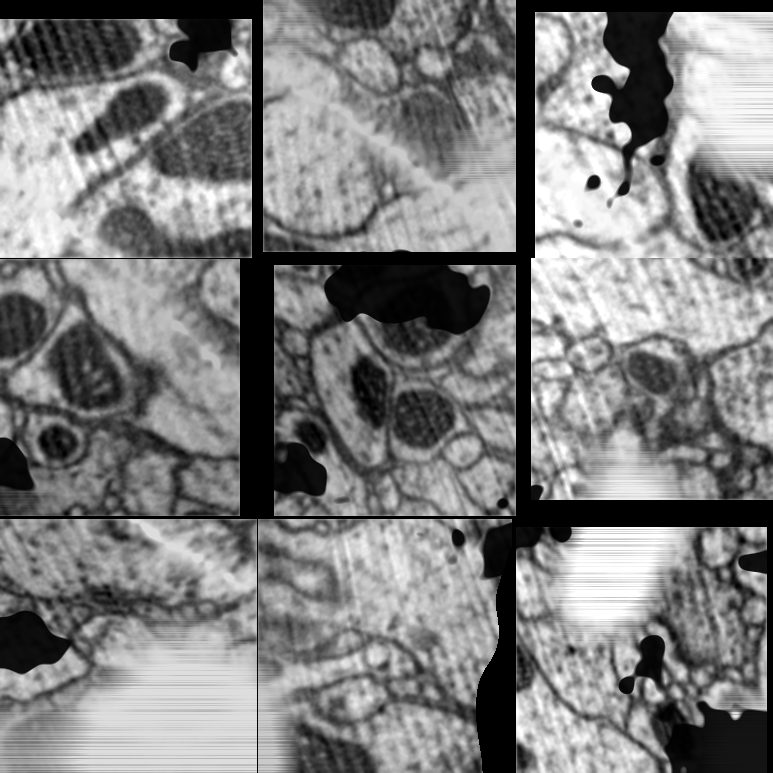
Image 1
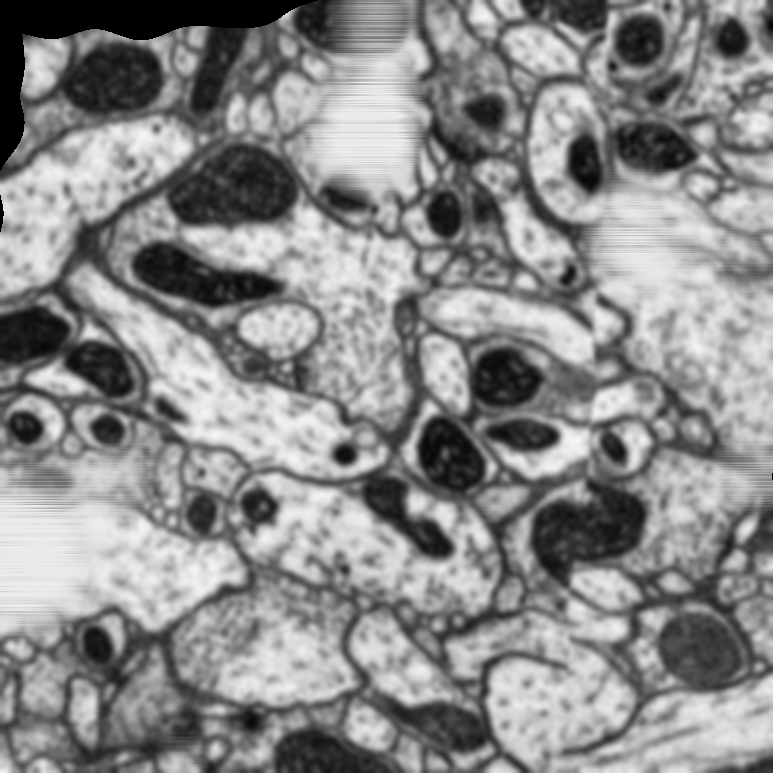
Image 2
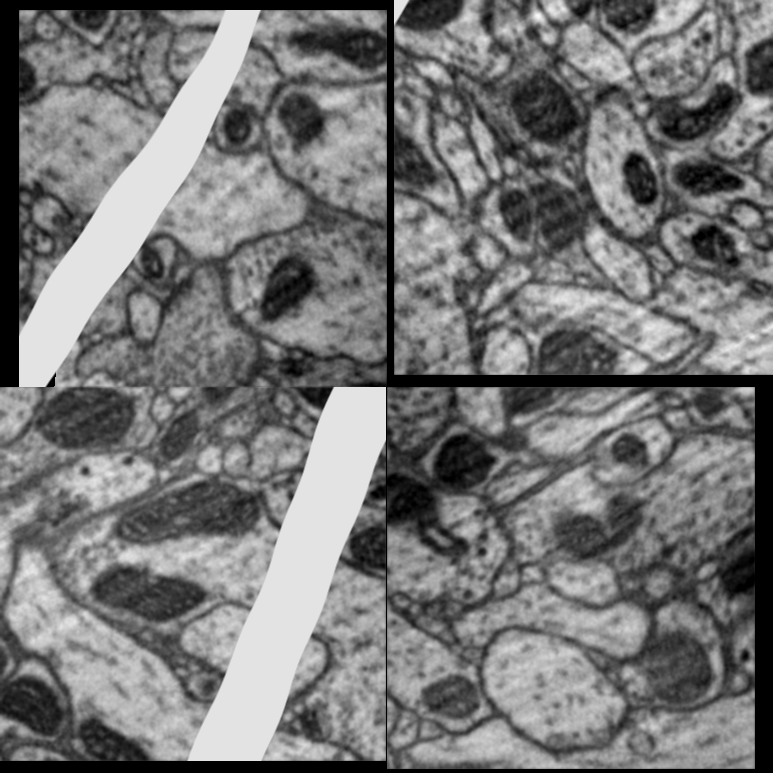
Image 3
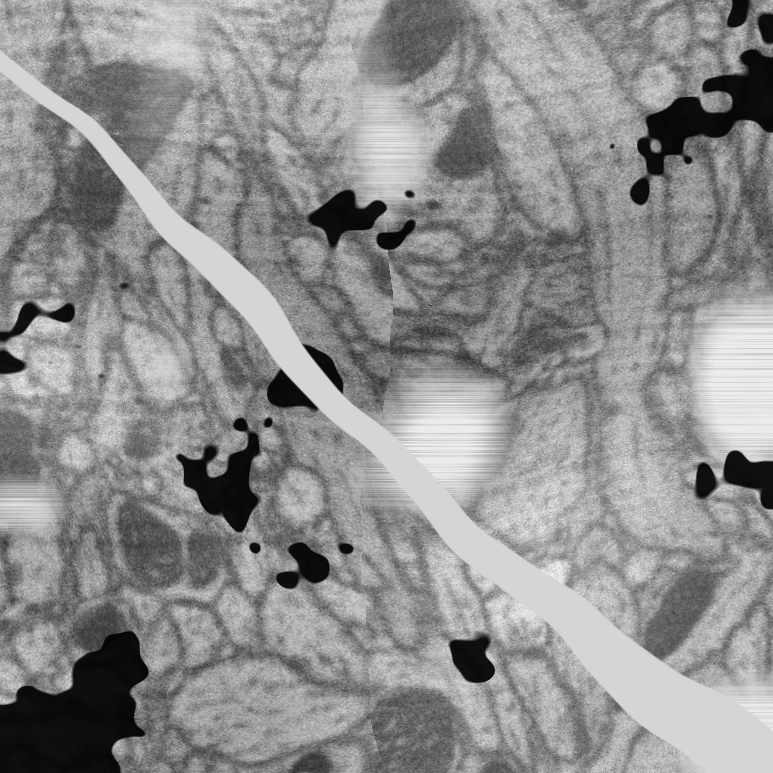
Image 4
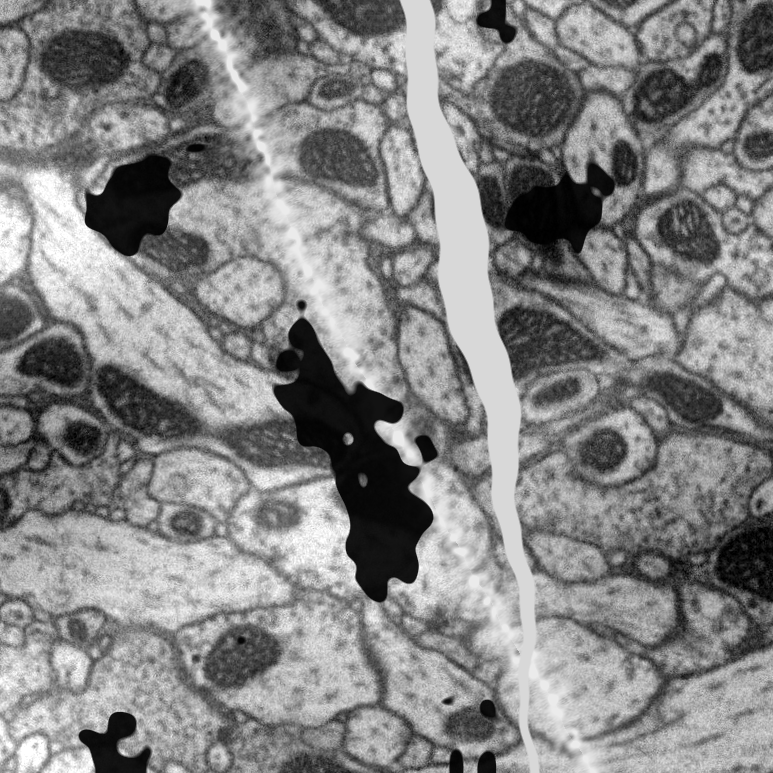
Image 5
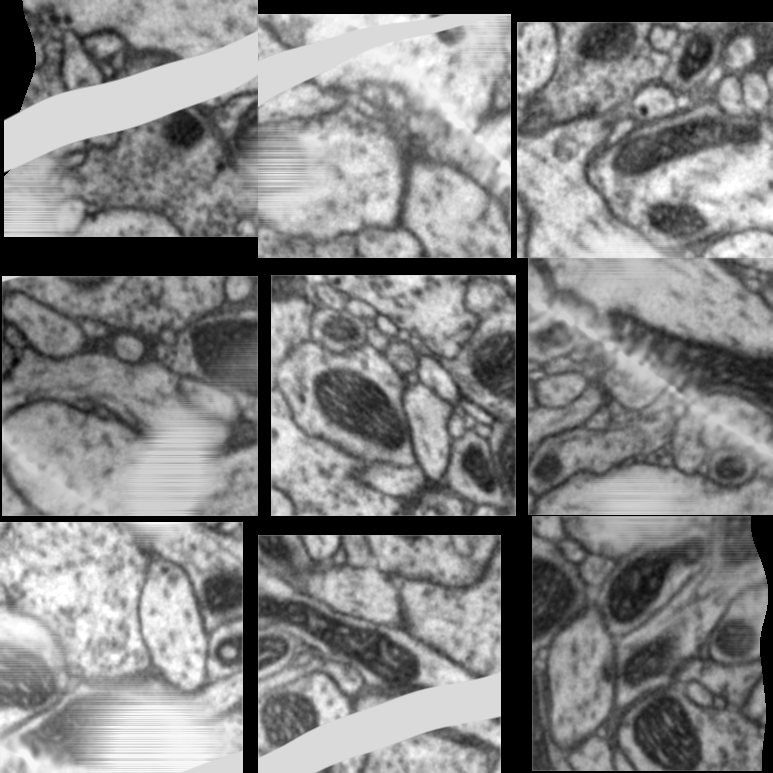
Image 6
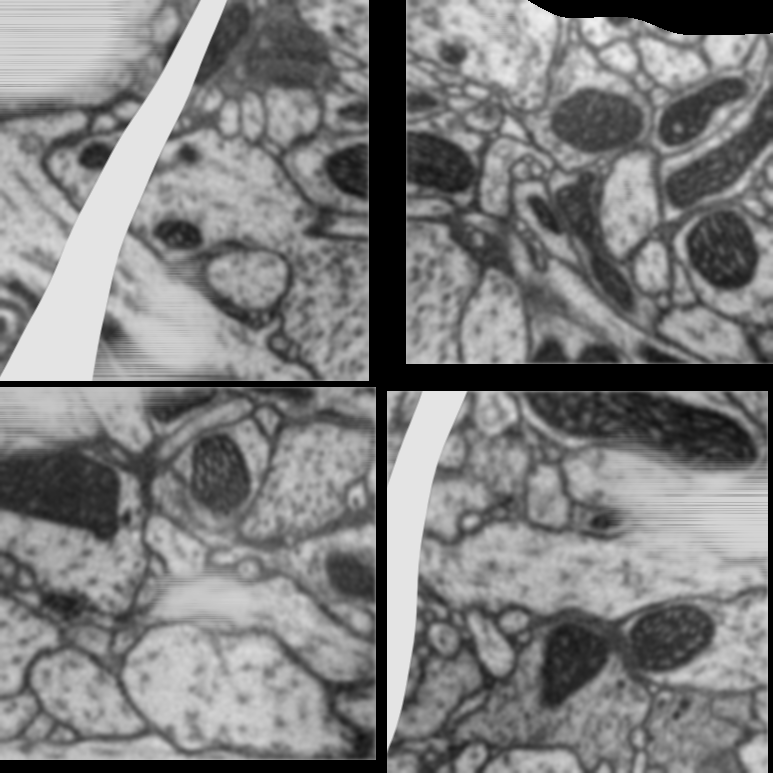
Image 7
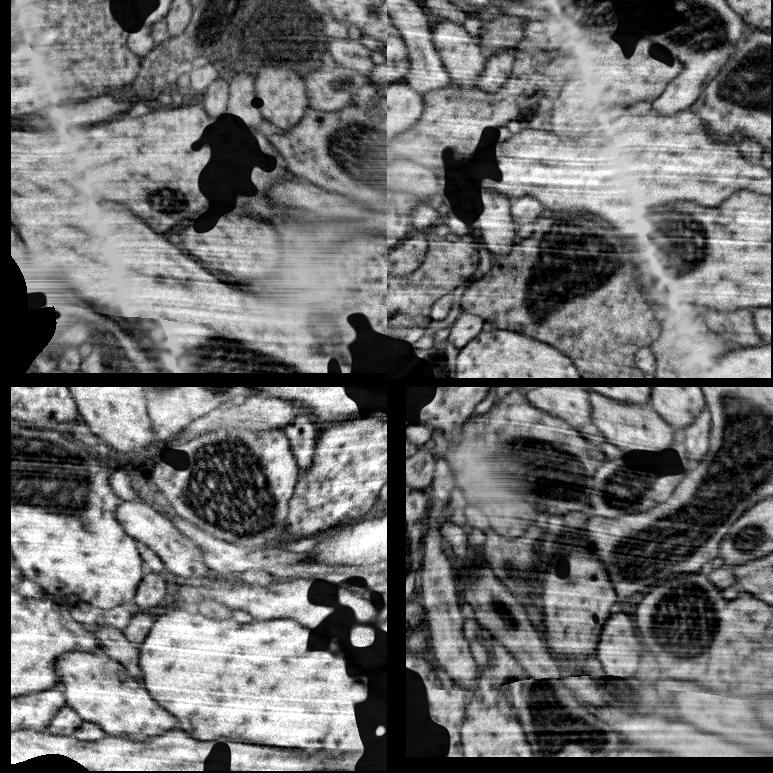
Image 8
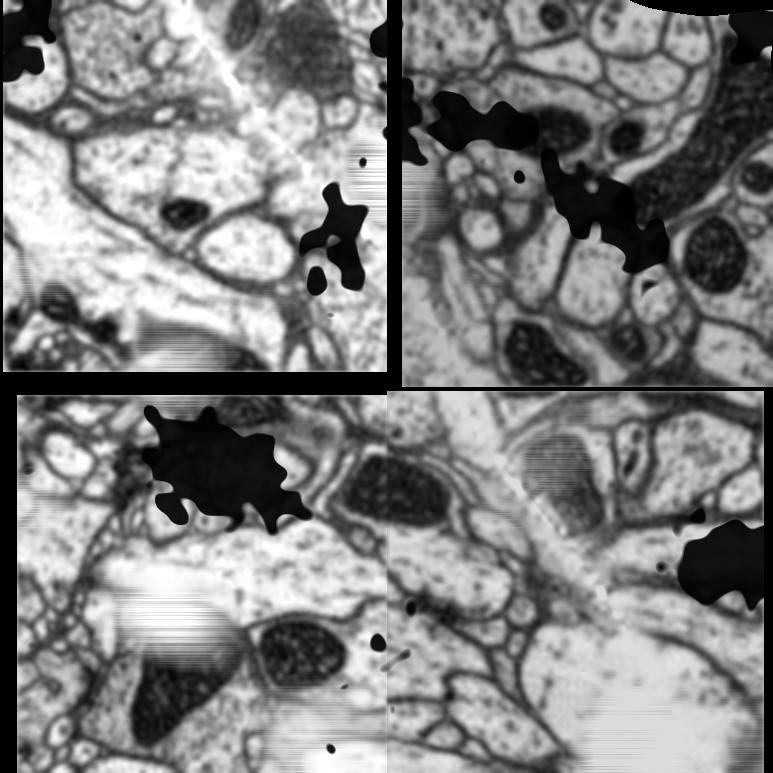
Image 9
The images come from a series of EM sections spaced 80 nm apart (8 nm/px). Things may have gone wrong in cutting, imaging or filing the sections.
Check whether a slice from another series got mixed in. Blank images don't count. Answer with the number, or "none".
4

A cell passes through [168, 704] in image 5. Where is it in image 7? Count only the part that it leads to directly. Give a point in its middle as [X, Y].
[567, 684]

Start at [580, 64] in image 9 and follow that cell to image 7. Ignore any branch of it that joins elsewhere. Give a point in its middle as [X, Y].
[622, 57]

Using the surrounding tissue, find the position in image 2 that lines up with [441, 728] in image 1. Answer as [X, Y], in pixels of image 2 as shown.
[705, 481]

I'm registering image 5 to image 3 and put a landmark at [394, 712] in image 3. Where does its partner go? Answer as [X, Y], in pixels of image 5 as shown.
[396, 736]

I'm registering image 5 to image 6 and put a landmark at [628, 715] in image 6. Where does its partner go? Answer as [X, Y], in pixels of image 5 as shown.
[650, 218]

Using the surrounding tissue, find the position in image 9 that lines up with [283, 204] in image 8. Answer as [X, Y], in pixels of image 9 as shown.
[308, 211]

